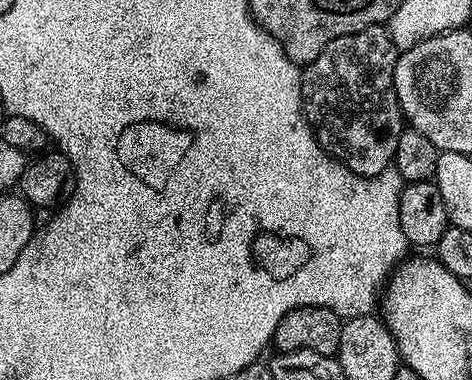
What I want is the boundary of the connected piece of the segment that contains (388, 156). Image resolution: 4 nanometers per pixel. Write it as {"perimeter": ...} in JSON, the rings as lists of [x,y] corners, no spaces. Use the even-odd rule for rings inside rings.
{"perimeter":[[[383,25],[368,26],[353,34],[342,36],[326,48],[312,62],[303,67],[300,91],[304,97],[304,119],[329,158],[341,162],[355,174],[372,178],[393,165],[398,136],[406,129],[406,119],[400,111],[400,101],[394,88],[394,68],[398,51]]]}

